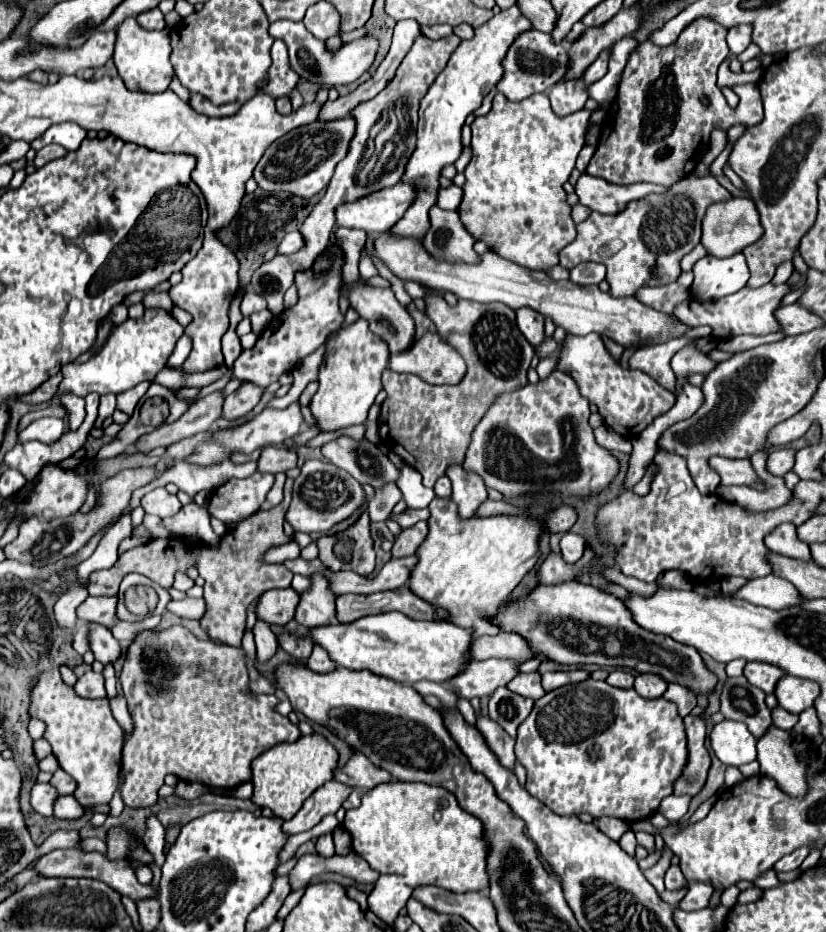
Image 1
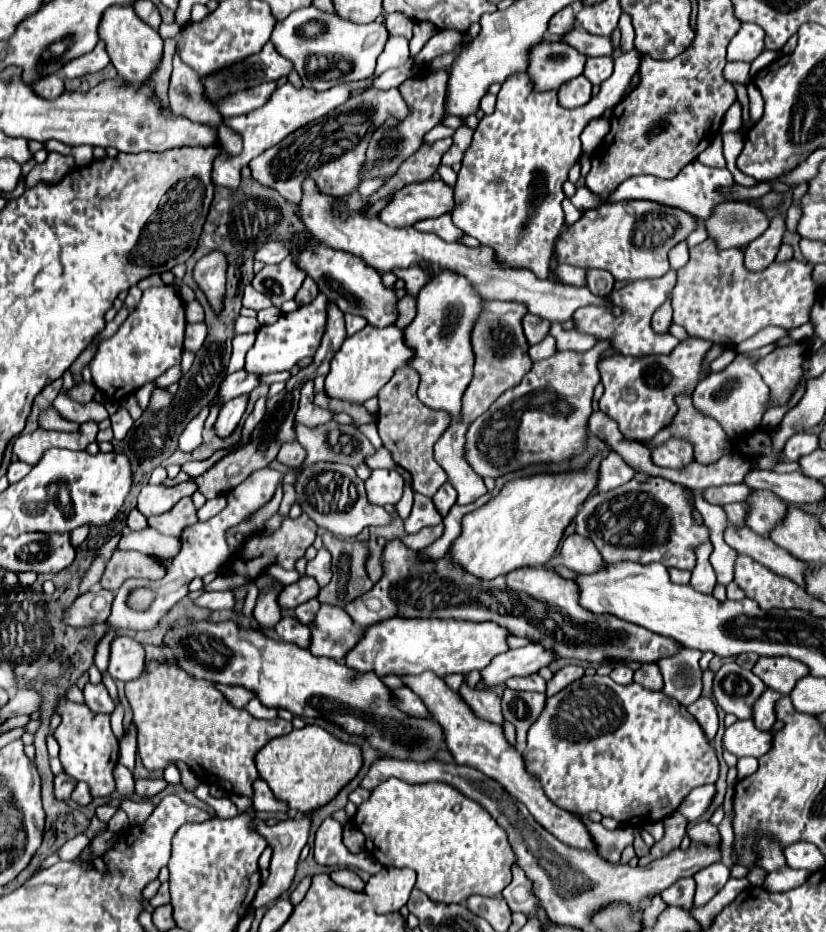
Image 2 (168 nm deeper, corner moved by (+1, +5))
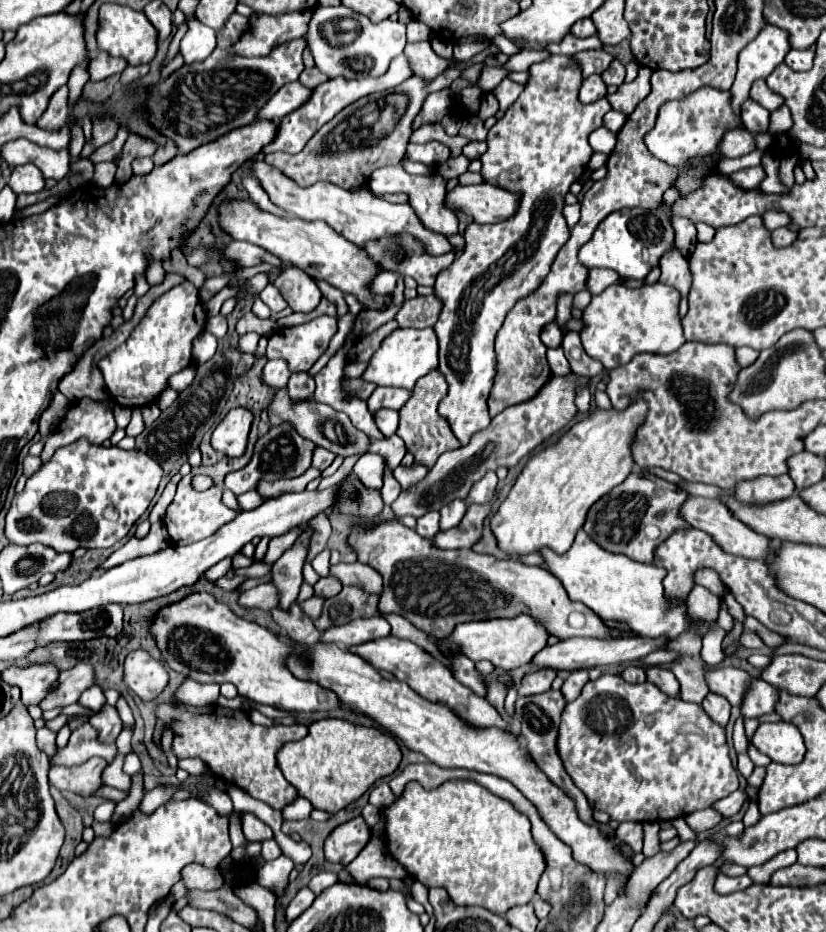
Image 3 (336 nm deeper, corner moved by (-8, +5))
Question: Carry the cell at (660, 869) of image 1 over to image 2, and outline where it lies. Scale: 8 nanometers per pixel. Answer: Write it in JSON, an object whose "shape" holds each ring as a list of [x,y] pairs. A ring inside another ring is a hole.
{"shape":[[[673,813],[669,817],[663,819],[665,828],[664,836],[661,841],[655,842],[651,847],[651,853],[639,859],[639,865],[649,865],[657,859],[663,859],[667,853],[671,853],[673,849],[679,847],[681,839],[685,837],[685,827],[687,827],[687,819],[681,813]]]}

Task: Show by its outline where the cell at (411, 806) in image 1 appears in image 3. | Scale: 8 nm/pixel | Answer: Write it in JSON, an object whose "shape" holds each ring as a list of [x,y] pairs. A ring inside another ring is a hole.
{"shape":[[[472,779],[446,781],[436,789],[408,783],[408,791],[386,807],[386,839],[390,855],[400,861],[410,875],[426,887],[444,887],[456,905],[478,905],[496,915],[504,915],[516,905],[526,905],[536,895],[538,879],[546,869],[542,849],[532,837],[530,819],[510,801],[490,793]]]}

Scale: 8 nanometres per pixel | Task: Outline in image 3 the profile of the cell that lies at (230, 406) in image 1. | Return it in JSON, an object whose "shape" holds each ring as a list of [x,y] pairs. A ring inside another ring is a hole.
{"shape":[[[232,409],[212,433],[212,447],[226,457],[242,457],[246,453],[252,413],[248,409]]]}

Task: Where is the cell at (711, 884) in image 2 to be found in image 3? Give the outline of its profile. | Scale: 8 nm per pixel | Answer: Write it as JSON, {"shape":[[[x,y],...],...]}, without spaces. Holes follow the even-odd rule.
{"shape":[[[724,873],[718,875],[716,879],[716,891],[720,891],[722,895],[726,893],[734,893],[734,891],[742,891],[746,887],[750,887],[754,881],[748,877],[748,875],[742,875],[742,877],[728,877]]]}

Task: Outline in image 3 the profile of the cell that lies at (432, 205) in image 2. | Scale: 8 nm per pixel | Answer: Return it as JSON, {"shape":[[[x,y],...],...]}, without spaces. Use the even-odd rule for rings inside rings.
{"shape":[[[480,183],[480,185],[458,185],[452,195],[446,195],[446,205],[464,207],[476,223],[500,223],[514,217],[520,205],[520,193],[506,191],[502,187]]]}

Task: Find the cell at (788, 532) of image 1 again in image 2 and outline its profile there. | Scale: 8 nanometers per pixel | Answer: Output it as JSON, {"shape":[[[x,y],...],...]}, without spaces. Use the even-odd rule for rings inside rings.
{"shape":[[[753,491],[747,503],[751,503],[747,527],[763,537],[767,537],[767,533],[771,533],[777,525],[781,525],[783,517],[787,515],[787,505],[771,491]]]}

